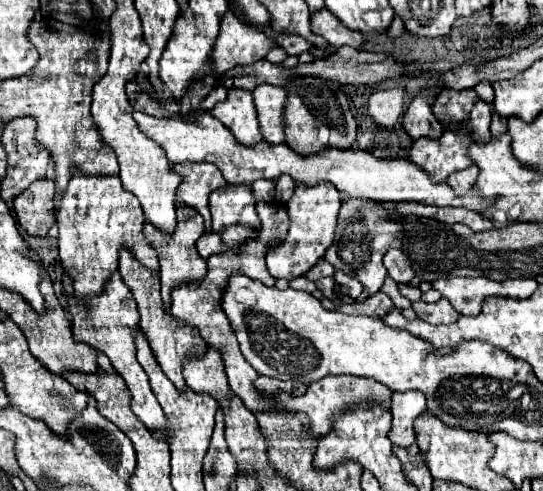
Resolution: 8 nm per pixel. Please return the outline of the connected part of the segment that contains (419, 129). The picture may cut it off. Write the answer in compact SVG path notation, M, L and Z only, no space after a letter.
M431 88L425 90L421 96L417 96L411 106L407 108L405 116L403 116L403 130L411 136L411 140L419 140L419 138L431 138L437 140L443 134L443 126L439 124L439 120L433 116L431 106L429 106L429 98L435 96L439 92L439 88Z

